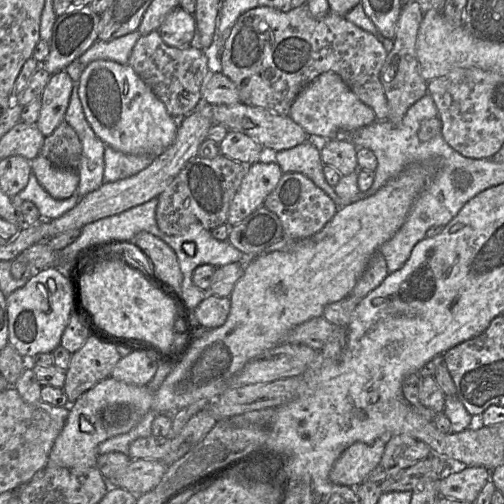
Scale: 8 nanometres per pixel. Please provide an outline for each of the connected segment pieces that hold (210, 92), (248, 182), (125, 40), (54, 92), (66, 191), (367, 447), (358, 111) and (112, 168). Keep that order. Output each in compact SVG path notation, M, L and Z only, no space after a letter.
M208 72L202 85L202 102L211 105L240 103L236 85L222 72Z
M256 162L247 166L247 173L230 203L226 224L235 226L263 206L282 175L276 162Z
M138 30L111 41L97 40L78 60L85 68L96 60L110 60L119 64L128 64L131 51L140 38Z
M66 71L50 77L41 96L41 110L36 123L42 134L47 137L65 120L73 89L73 80Z
M42 155L32 160L31 166L40 185L53 198L65 200L77 193L80 180L77 170L56 167Z
M379 438L372 444L355 442L338 457L329 472L329 480L337 485L355 488L379 464L385 443Z
M332 71L320 74L298 93L288 116L317 141L347 136L377 120L373 110Z
M110 146L104 150L104 182L115 182L134 176L149 167L156 158L121 153Z

